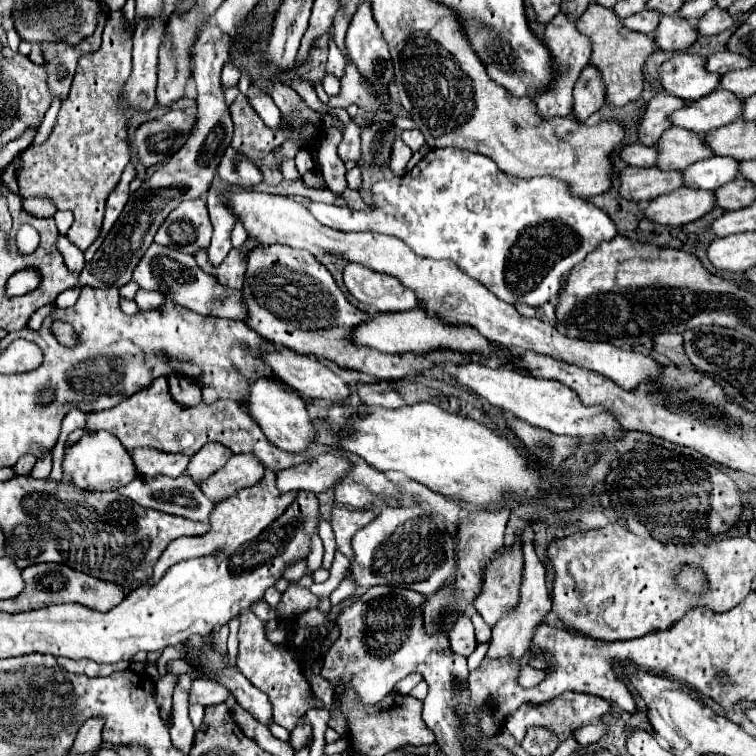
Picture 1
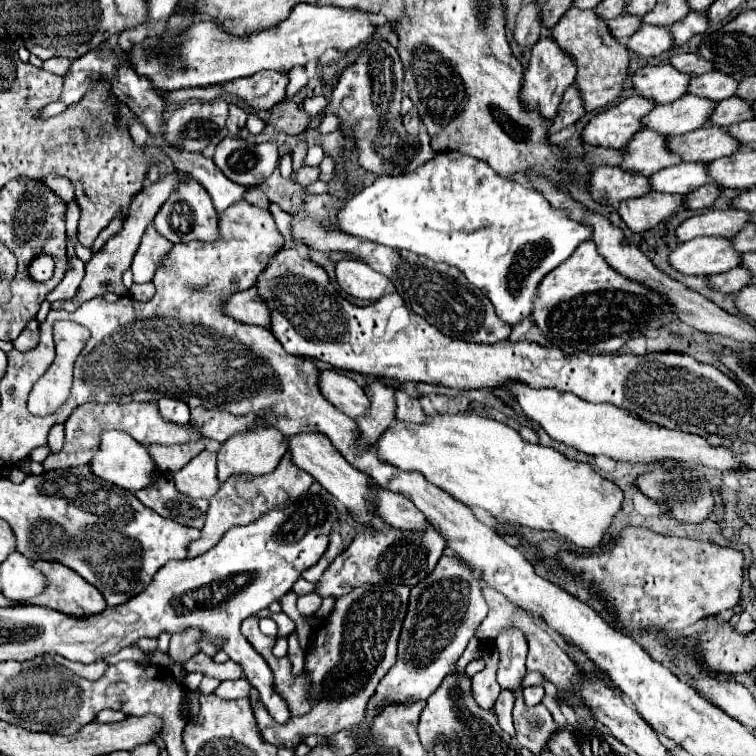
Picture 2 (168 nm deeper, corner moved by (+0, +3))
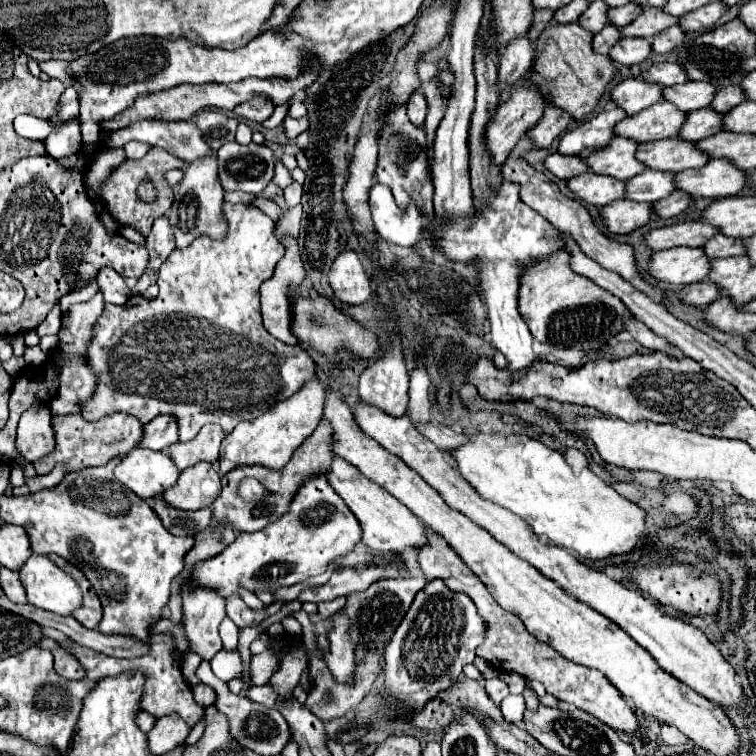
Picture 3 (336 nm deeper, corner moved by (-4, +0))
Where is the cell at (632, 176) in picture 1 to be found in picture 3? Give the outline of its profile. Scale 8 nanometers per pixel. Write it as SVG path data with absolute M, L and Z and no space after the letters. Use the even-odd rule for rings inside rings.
M582 173L578 177L568 179L568 189L578 195L582 201L604 207L616 199L624 197L624 183L616 181L614 177L604 177L596 173Z

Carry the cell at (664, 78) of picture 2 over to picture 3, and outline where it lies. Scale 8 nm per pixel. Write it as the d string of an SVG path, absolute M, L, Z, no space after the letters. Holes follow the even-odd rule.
M624 79L612 89L612 101L624 109L628 115L634 115L658 101L662 101L662 87L648 85L642 79Z

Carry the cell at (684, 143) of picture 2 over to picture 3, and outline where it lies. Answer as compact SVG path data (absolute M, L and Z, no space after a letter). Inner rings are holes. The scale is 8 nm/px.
M660 139L652 143L640 143L636 149L636 157L648 169L678 173L684 169L702 167L708 157L698 153L694 143L684 139Z

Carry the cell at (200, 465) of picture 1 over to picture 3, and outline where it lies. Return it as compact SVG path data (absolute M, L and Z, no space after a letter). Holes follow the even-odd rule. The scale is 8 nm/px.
M200 463L180 473L180 481L162 493L162 501L168 507L198 511L210 507L220 495L220 475L214 465Z

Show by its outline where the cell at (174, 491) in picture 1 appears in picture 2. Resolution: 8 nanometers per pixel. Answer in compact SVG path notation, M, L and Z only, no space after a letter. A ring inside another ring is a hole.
M162 474L156 482L152 482L152 486L138 490L136 498L164 518L172 518L184 526L204 526L208 500L180 494L172 482L172 474Z

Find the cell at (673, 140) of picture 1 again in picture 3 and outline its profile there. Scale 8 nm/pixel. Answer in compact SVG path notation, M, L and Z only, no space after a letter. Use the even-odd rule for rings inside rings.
M614 137L608 143L608 149L600 149L600 153L592 153L592 157L586 157L584 163L592 169L592 173L598 175L610 175L620 181L628 181L630 177L642 173L646 167L634 157L638 143Z

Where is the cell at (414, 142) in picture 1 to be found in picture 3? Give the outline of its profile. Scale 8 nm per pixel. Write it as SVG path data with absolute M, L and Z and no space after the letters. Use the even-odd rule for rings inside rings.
M414 91L408 105L406 105L406 111L408 111L408 119L416 125L416 127L422 127L424 125L424 117L426 117L426 111L428 111L428 105L426 105L426 99L420 91Z

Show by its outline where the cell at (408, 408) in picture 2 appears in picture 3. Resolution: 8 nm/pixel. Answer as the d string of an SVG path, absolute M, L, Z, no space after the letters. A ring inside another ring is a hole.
M428 423L428 425L420 425L418 431L422 435L426 435L428 439L432 439L432 443L446 451L446 453L452 453L454 449L462 447L468 443L468 437L466 435L460 435L460 433L454 433L450 427L446 425L440 425L440 423Z

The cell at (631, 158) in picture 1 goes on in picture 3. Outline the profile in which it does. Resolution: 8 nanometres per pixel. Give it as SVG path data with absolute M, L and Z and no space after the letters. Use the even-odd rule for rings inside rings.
M552 153L544 159L544 167L556 175L558 179L570 179L576 175L582 175L588 171L586 163L576 157L576 155L560 155L560 153Z

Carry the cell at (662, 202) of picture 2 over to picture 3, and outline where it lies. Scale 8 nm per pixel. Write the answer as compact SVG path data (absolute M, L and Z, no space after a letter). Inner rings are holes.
M628 199L612 201L610 205L600 207L598 213L610 233L632 233L652 219L650 203L636 203Z

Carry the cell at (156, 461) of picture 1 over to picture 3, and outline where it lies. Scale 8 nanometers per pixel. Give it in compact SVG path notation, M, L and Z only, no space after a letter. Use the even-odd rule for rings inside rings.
M204 425L200 433L188 443L174 443L170 447L170 457L180 471L196 465L196 463L216 463L220 457L220 443L226 433L220 425Z

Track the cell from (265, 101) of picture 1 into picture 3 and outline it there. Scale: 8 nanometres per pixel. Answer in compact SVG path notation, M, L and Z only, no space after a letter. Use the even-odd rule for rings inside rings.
M276 165L276 173L274 173L274 179L272 179L280 189L286 189L290 183L292 183L292 177L288 173L288 169L284 165Z

